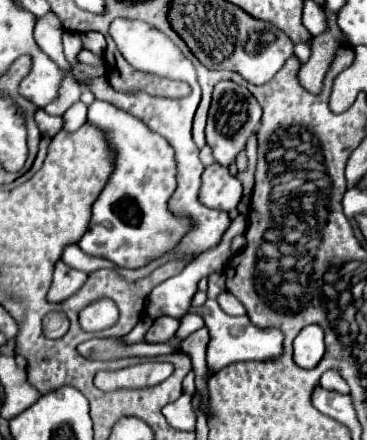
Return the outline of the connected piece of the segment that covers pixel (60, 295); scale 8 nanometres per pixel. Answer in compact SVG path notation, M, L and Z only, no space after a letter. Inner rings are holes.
M62 260L56 264L54 270L54 280L50 286L50 292L46 296L48 302L64 302L66 298L70 298L72 294L76 294L82 284L86 282L86 274L80 270L74 270L70 266L66 266Z

